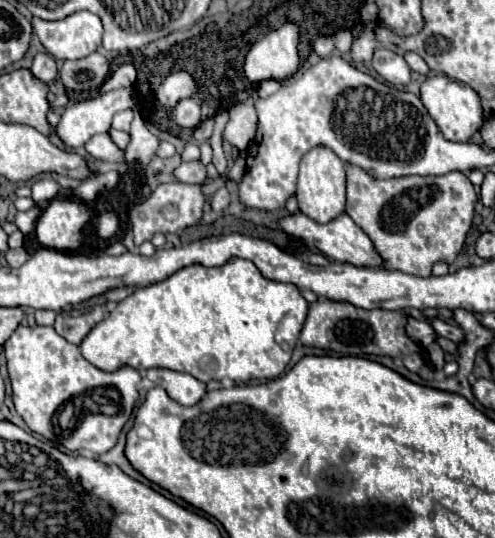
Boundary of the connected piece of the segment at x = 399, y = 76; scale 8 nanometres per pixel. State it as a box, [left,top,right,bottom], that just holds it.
[373,48,409,86]

